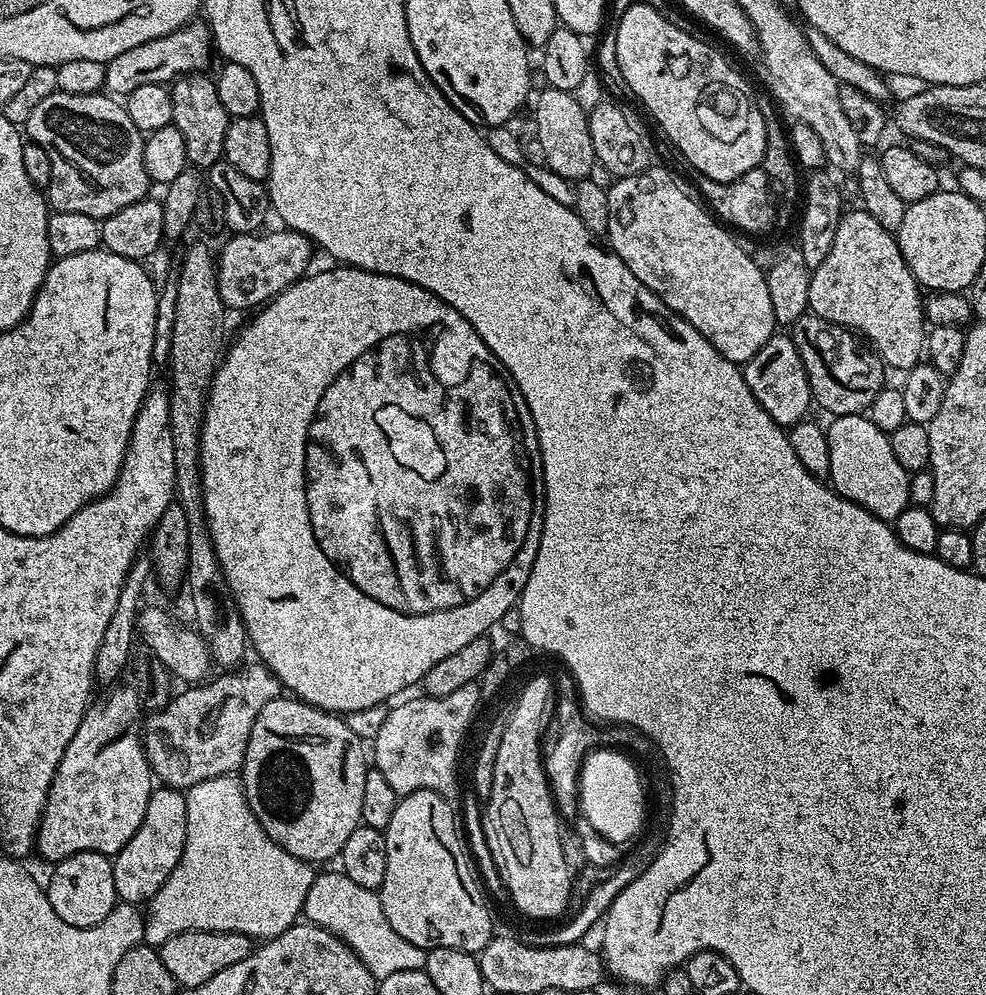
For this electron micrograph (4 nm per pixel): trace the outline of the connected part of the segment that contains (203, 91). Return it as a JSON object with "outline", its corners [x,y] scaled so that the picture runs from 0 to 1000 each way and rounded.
{"outline":[[[186,75],[172,88],[176,107],[174,124],[181,131],[185,131],[192,166],[203,171],[210,171],[213,166],[219,165],[226,158],[233,120],[229,107],[225,107],[225,102],[221,98],[218,79],[214,75],[209,75]]]}

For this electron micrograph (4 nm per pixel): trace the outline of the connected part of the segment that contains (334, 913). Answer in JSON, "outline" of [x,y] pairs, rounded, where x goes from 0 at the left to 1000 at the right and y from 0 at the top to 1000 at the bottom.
{"outline":[[[348,875],[325,876],[309,901],[306,921],[313,929],[322,929],[335,935],[344,945],[356,951],[361,962],[375,975],[375,979],[388,983],[412,975],[429,974],[434,965],[431,954],[420,951],[396,931],[387,915],[387,907],[380,895],[363,890]]]}

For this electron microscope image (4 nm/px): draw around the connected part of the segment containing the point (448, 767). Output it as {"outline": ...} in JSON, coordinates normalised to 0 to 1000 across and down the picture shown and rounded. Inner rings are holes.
{"outline":[[[486,686],[474,687],[469,693],[460,693],[460,697],[430,697],[427,704],[414,704],[395,715],[379,743],[379,772],[400,790],[403,798],[436,794],[455,806],[461,805],[462,763],[467,760],[467,747],[475,736],[475,727],[487,708],[487,695]]]}

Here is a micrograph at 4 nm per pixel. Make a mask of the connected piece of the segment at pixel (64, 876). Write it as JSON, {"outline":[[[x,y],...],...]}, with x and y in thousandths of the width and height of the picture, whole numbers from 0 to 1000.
{"outline":[[[80,856],[60,865],[56,869],[53,881],[47,884],[47,895],[51,903],[51,911],[55,911],[55,919],[63,923],[63,927],[71,927],[71,931],[95,931],[112,919],[112,915],[120,908],[116,894],[116,874],[114,864],[102,860],[100,856]]]}

